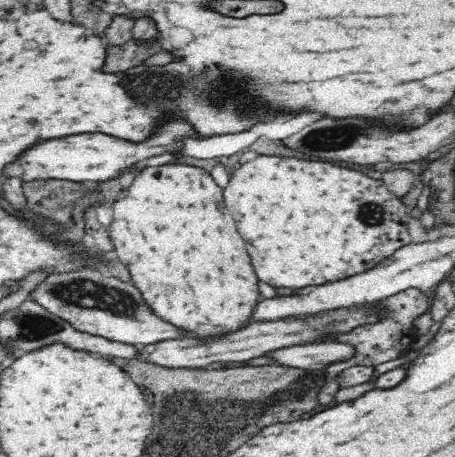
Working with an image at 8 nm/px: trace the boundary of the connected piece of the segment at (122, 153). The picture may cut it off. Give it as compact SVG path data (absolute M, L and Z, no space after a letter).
M174 121L174 123L166 125L164 129L160 129L146 143L128 143L128 141L108 137L108 135L88 135L88 133L70 135L70 137L40 141L40 143L24 149L24 153L18 155L16 163L22 167L24 181L36 181L36 179L66 179L66 181L72 182L106 181L106 179L114 179L114 175L120 169L124 169L136 161L164 153L164 145L172 145L172 143L180 145L180 141L186 133L188 133L188 125Z

